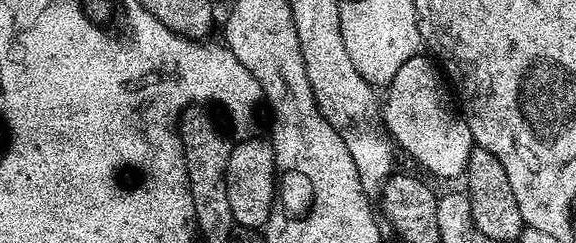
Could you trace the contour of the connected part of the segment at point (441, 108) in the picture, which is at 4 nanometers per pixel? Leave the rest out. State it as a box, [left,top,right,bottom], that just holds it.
[380,52,476,178]

